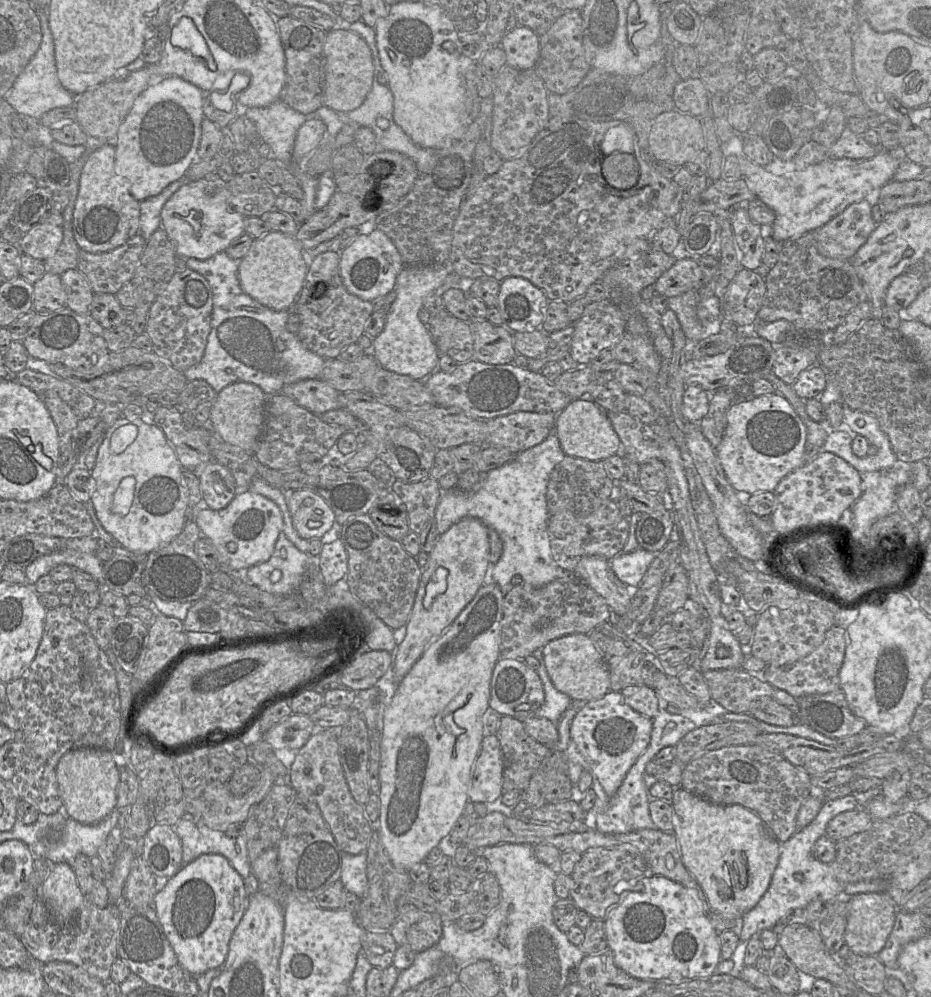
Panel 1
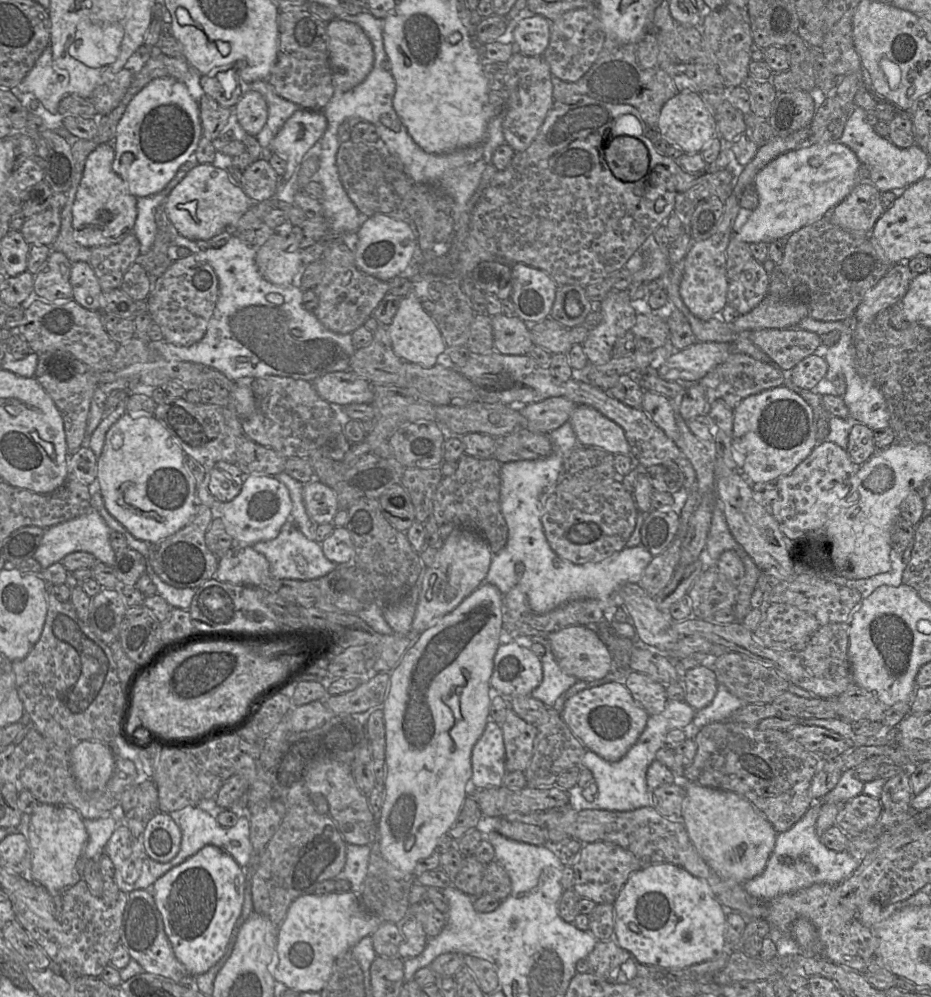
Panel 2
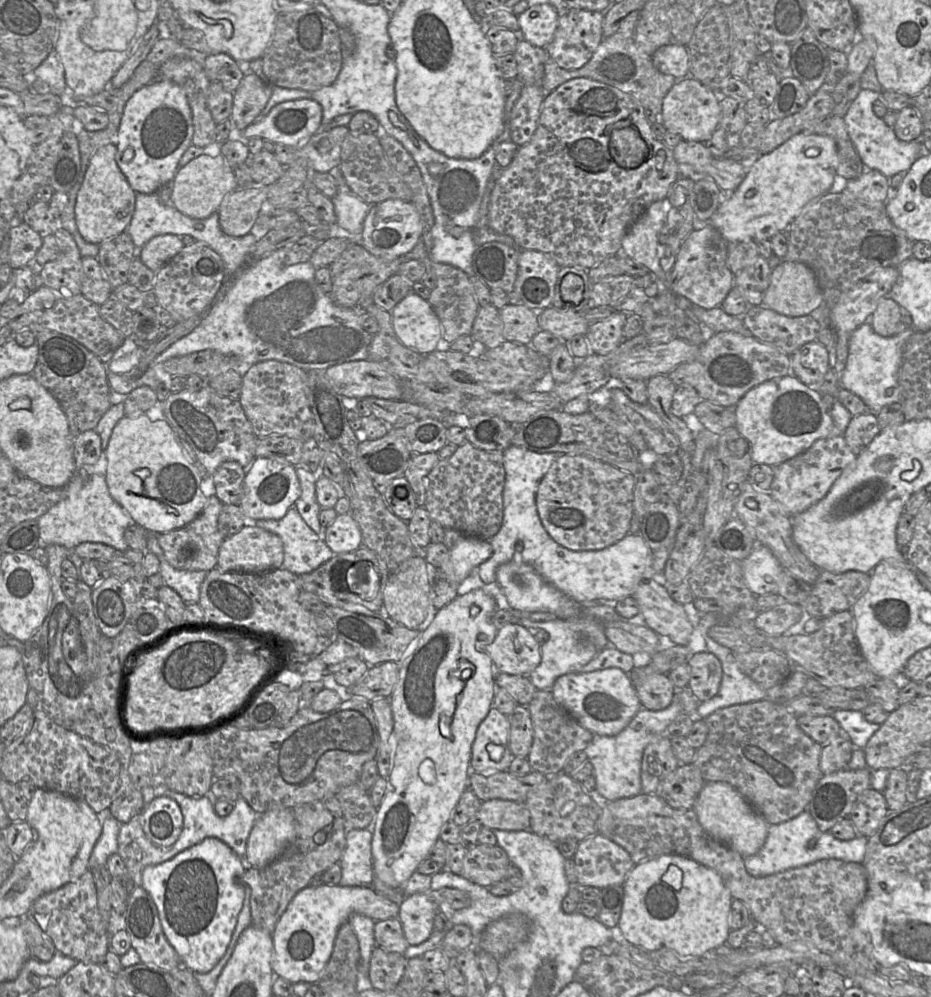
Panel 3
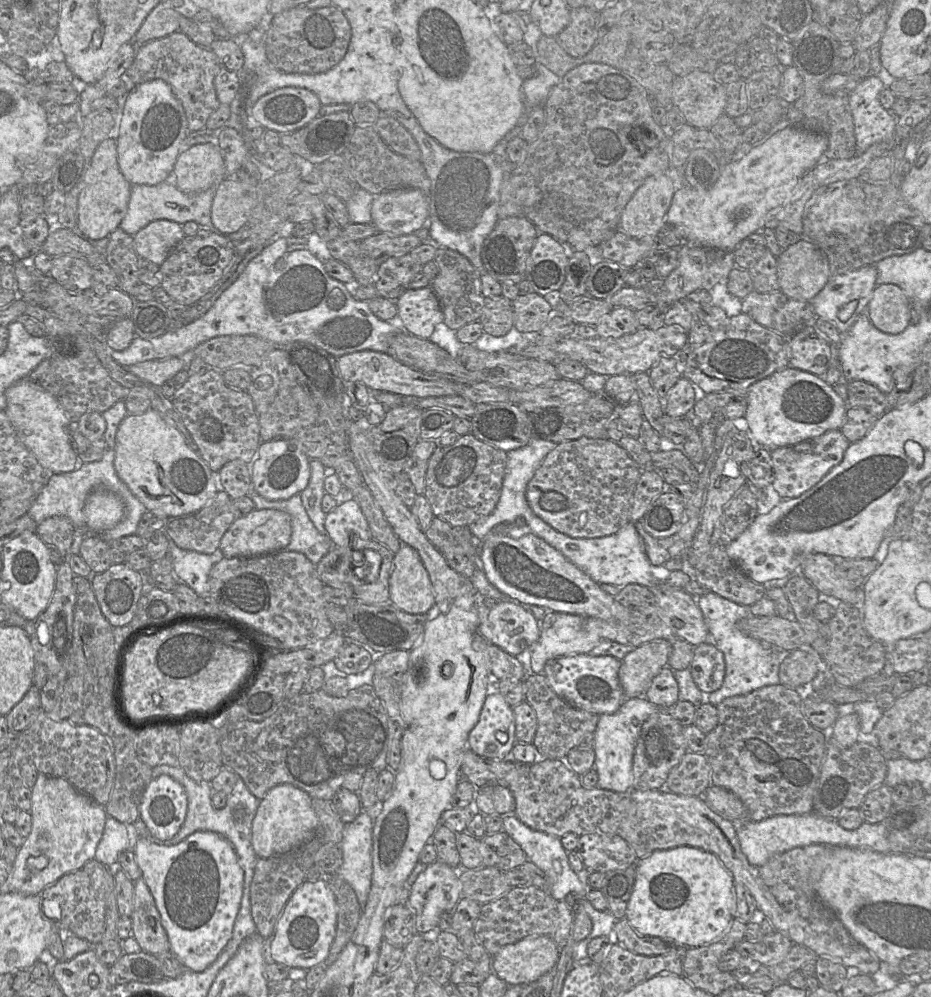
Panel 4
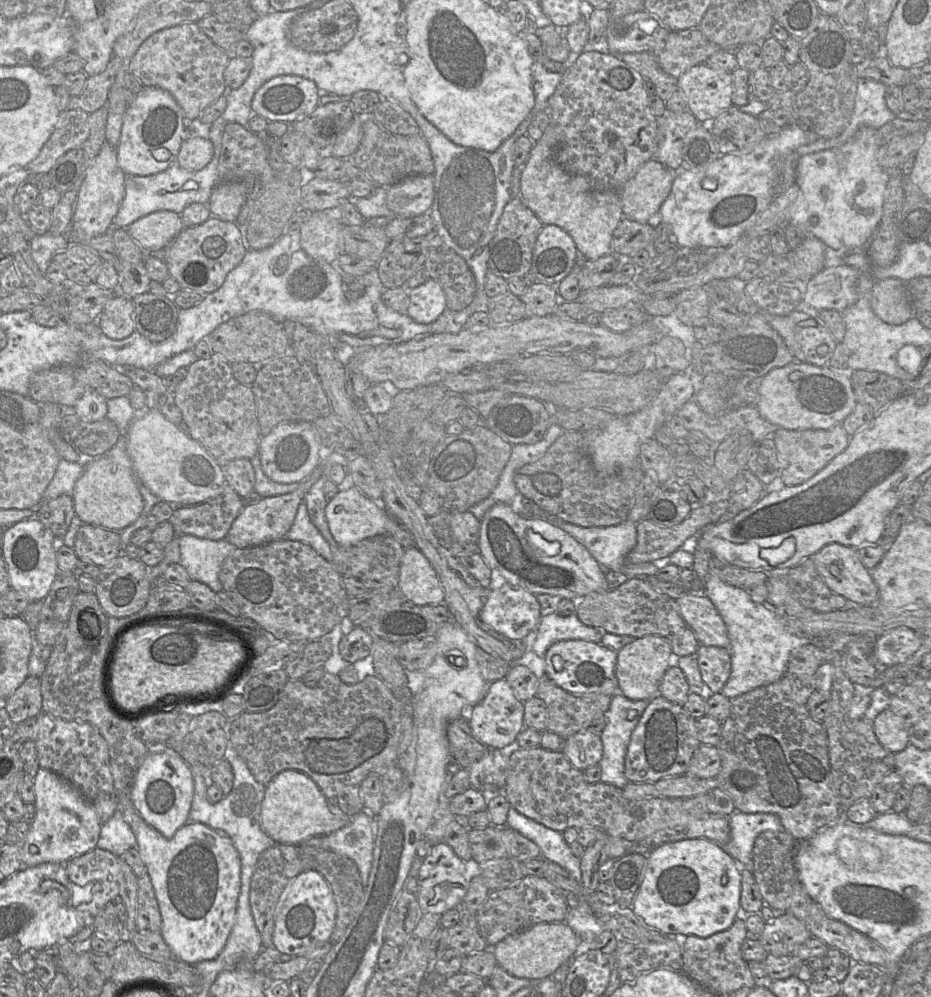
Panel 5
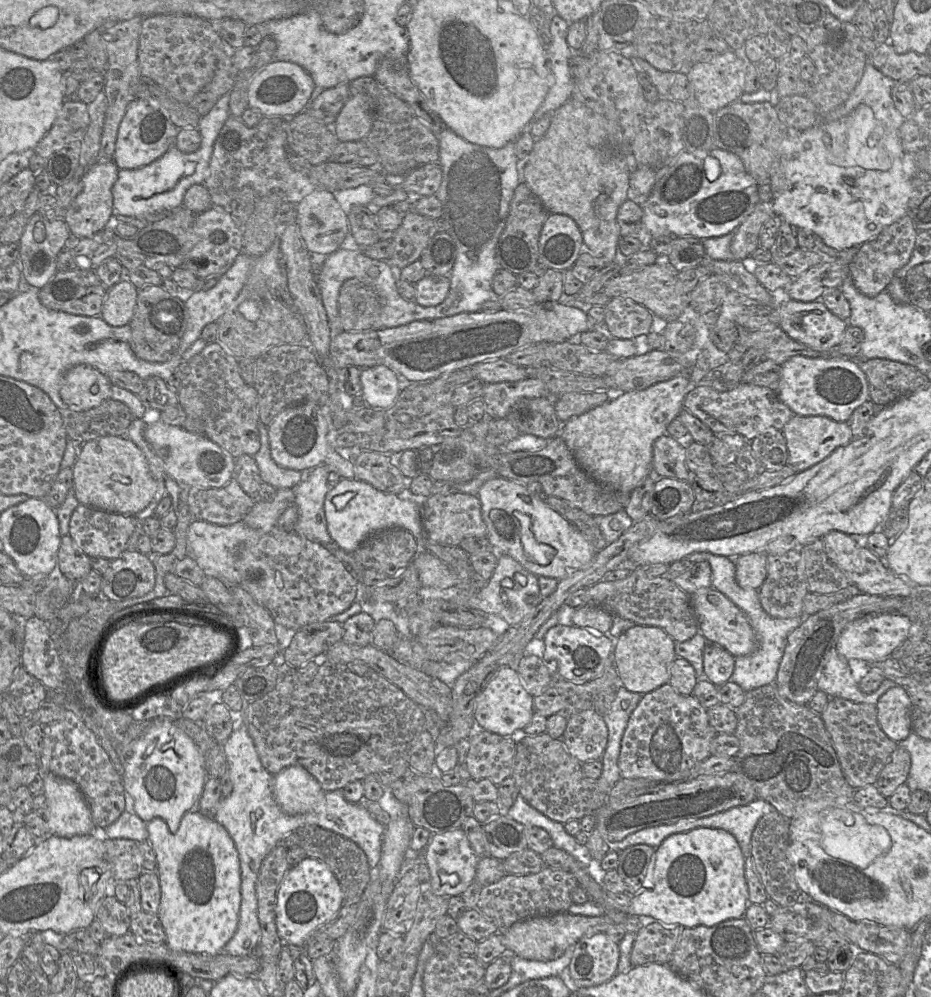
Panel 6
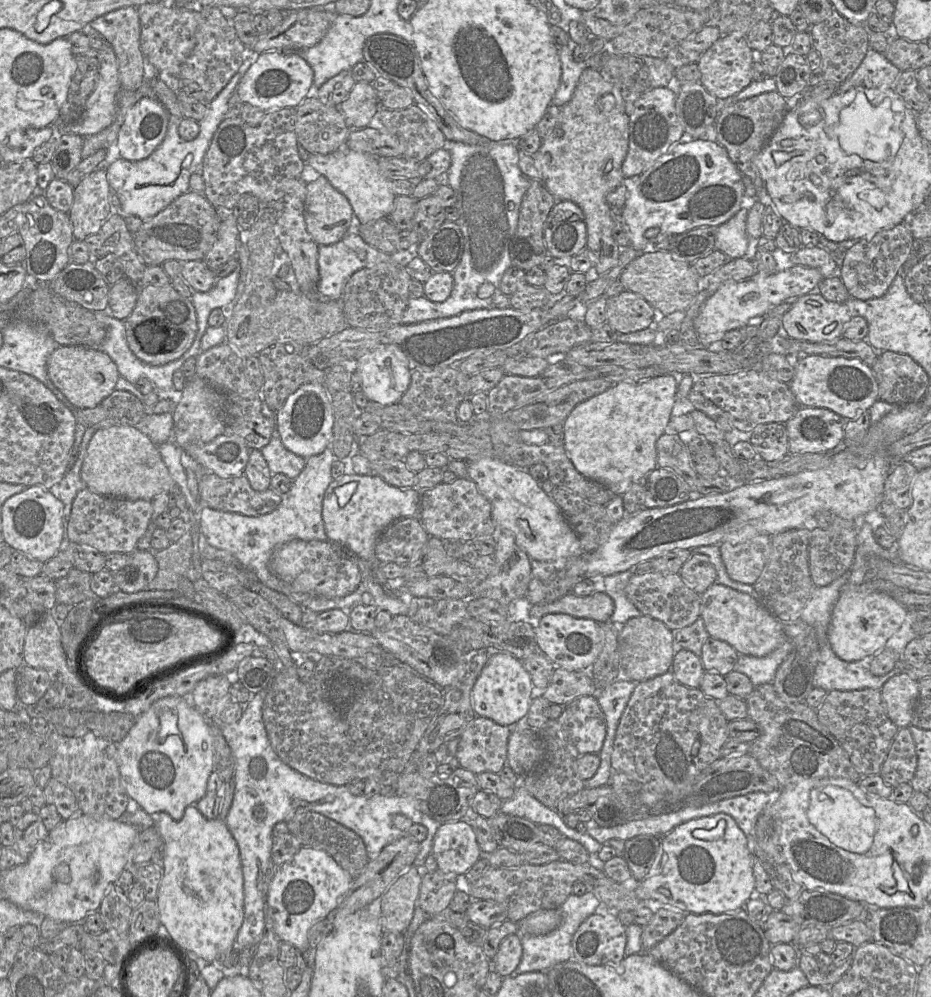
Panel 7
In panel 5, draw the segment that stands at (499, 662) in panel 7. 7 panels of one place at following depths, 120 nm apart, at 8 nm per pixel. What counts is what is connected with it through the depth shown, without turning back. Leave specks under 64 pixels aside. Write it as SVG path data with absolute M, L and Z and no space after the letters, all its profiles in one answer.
M505 678L494 681L484 698L466 713L474 737L490 749L501 749L516 740L524 725L524 702L518 700Z

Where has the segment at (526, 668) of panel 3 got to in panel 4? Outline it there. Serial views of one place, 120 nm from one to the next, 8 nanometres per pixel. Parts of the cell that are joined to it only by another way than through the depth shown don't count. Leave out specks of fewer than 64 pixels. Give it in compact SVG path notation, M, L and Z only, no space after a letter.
M480 597L478 605L481 635L488 643L500 647L513 656L529 649L540 636L539 621L521 604L520 602L510 601L487 601Z

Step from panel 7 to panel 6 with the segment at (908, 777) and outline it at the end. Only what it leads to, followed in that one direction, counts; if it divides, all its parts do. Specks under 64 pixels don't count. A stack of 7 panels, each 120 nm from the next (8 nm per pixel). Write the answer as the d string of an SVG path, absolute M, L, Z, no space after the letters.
M899 745L876 780L875 786L879 793L889 799L900 785L906 783L910 767L909 752Z

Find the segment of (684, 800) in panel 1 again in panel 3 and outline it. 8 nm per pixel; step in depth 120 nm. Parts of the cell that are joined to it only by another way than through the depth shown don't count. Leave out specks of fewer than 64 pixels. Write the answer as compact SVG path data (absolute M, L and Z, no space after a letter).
M706 782L693 809L704 831L742 857L756 854L764 845L769 823L735 788L725 782Z

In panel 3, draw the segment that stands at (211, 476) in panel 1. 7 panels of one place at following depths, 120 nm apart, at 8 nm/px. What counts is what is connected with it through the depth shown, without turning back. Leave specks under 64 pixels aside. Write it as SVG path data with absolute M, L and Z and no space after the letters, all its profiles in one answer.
M236 461L223 462L213 473L215 495L223 505L239 504L244 489L245 470Z

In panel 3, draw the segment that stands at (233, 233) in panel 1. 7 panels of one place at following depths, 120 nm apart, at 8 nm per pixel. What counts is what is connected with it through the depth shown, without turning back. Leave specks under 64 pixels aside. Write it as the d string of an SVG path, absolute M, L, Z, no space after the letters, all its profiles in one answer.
M202 154L178 169L171 183L171 204L188 217L203 220L215 212L224 196L239 186L231 168L222 154Z

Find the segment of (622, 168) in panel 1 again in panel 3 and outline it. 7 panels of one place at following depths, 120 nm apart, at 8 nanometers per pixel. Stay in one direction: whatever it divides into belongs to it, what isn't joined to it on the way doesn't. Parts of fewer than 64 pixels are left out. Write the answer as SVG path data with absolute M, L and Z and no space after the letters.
M634 127L614 130L609 149L614 161L626 169L637 168L650 153L646 141Z

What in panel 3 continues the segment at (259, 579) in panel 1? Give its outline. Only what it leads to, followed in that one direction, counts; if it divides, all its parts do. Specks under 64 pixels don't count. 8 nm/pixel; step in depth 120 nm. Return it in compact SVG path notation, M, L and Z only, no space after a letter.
M294 506L278 520L260 520L247 523L255 523L262 529L272 532L280 537L284 553L282 568L296 575L306 574L315 570L334 555L333 551L326 545L324 539L305 523Z

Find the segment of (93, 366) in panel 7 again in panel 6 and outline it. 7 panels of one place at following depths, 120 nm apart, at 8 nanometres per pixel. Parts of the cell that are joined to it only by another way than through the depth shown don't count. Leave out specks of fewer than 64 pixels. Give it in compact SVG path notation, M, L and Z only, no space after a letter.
M87 364L68 369L62 378L60 395L74 411L87 411L110 398L111 383L107 375Z

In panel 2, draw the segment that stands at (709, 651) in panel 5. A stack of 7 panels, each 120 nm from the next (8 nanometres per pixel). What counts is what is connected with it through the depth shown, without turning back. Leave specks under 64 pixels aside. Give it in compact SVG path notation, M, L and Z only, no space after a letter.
M700 665L680 674L684 681L685 701L695 710L708 706L717 693L719 683L713 669Z

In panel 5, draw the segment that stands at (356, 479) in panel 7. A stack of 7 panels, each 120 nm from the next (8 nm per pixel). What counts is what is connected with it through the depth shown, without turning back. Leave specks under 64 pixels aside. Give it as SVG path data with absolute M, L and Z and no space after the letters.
M356 486L339 490L325 506L325 518L328 528L340 546L350 546L368 537L388 534L392 517L380 502L365 496Z

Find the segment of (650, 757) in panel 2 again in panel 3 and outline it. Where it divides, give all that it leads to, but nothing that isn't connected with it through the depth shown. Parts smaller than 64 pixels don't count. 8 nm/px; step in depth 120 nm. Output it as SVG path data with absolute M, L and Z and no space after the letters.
M676 690L675 696L667 708L653 711L641 707L630 723L617 735L594 735L585 752L587 759L593 766L592 775L596 779L596 789L603 798L612 801L642 793L641 763L643 752L649 744L666 736L668 726L682 713L684 713L684 709Z

